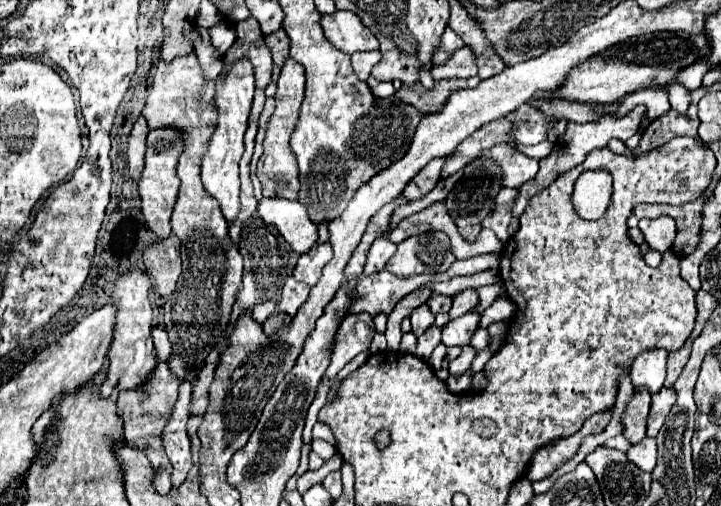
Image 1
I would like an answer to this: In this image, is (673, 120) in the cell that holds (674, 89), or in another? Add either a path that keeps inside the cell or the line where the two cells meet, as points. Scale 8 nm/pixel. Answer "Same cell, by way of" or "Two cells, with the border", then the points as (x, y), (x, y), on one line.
Two cells, with the border (671, 109), (678, 110), (681, 114), (686, 114), (688, 106), (690, 106), (692, 101), (688, 94), (689, 91)

